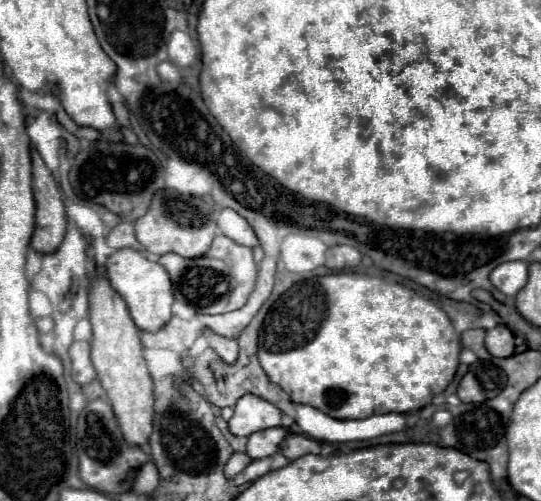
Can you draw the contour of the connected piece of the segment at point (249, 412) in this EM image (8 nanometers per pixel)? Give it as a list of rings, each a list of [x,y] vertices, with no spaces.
[[[245,394],[237,400],[229,432],[235,436],[251,436],[253,432],[281,426],[281,410],[255,394]]]

